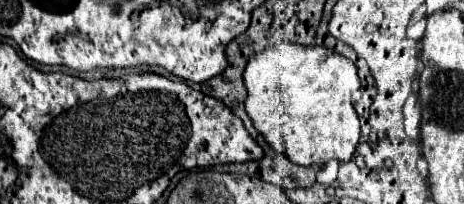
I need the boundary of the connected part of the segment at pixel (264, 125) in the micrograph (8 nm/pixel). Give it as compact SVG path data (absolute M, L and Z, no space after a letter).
M280 43L268 51L256 53L248 59L244 71L244 85L248 91L246 113L252 119L256 131L266 139L274 129L282 135L284 155L300 167L322 167L330 159L348 163L360 143L360 121L352 105L352 95L360 89L360 77L356 65L326 49L326 47L302 47L294 43Z

